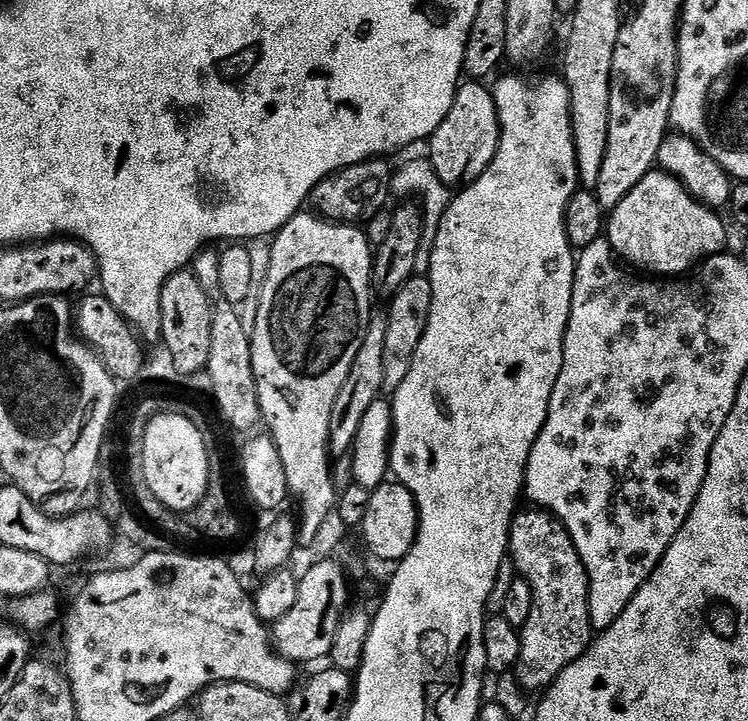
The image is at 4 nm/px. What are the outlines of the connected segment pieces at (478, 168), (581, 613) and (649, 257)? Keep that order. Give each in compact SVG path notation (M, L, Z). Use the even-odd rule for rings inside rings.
M464 82L456 92L450 114L427 141L427 155L438 178L450 190L463 190L473 184L490 166L500 145L500 112L492 88L484 82Z
M520 510L513 516L508 547L511 563L512 560L516 563L516 568L520 571L517 573L527 580L534 594L530 618L524 623L524 627L519 629L520 661L516 663L514 676L522 689L539 693L551 686L562 674L562 670L569 668L586 651L594 639L594 629L588 609L588 571L580 560L570 534L551 512L531 511Z
M653 170L645 174L642 178L642 182L638 182L638 186L634 186L634 190L630 190L630 194L626 194L626 198L622 198L622 202L618 202L616 208L611 209L610 215L606 220L606 238L612 243L612 251L616 253L617 257L619 257L621 261L629 260L629 262L633 264L633 266L631 265L633 269L645 268L645 270L648 271L645 273L651 274L656 278L680 278L685 274L691 273L701 262L709 260L712 256L721 255L721 253L727 249L724 247L728 244L728 232L724 229L724 220L720 216L723 215L721 215L717 209L707 208L702 201L695 200L686 190L684 183L678 178L674 178L668 172Z

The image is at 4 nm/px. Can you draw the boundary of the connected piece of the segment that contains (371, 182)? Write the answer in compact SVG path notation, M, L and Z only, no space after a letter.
M384 158L374 160L364 160L360 164L355 164L349 168L343 168L341 172L335 172L332 176L327 176L318 186L314 186L310 197L311 207L317 216L322 216L326 220L333 220L335 224L350 224L353 226L364 226L368 220L374 218L379 212L385 211L384 204L392 192L393 165L388 165L389 161Z

